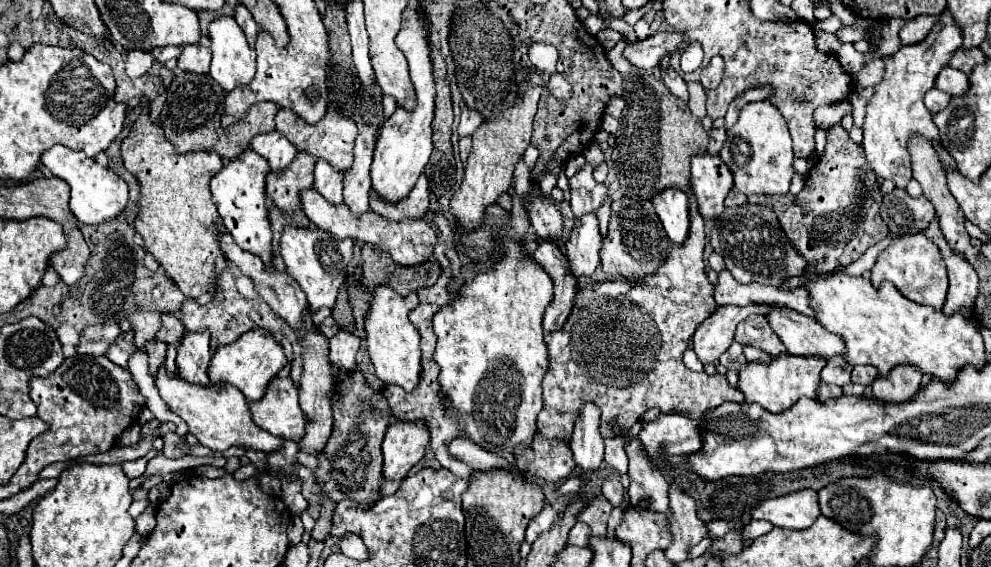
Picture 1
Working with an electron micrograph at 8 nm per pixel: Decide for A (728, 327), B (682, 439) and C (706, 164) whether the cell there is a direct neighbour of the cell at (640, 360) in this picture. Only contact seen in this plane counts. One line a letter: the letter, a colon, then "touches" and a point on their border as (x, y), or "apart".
A: touches (699, 325)
B: touches (680, 413)
C: touches (696, 205)

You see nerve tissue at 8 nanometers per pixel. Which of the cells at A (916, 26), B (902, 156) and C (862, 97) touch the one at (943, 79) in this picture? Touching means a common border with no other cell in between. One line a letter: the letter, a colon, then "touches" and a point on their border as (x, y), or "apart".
A: apart
B: touches (937, 76)
C: apart

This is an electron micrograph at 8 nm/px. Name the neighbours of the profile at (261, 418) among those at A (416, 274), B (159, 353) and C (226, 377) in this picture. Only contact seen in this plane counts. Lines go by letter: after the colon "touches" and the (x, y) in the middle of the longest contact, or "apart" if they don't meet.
A: apart
B: apart
C: touches (265, 391)

